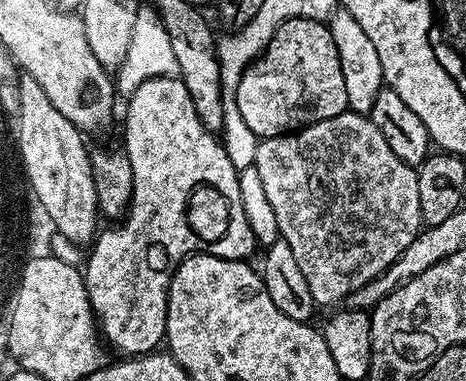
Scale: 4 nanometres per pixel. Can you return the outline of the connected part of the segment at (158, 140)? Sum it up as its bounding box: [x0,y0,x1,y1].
[83,76,258,355]

